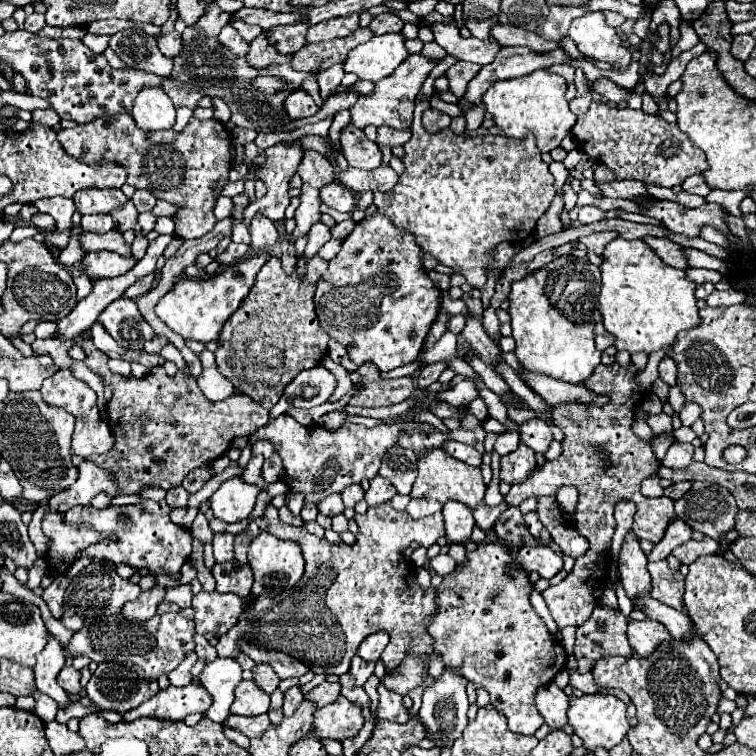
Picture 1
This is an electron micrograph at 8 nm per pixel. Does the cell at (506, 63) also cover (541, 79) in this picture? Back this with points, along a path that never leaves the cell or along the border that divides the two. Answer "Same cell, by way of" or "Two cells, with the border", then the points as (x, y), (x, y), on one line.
Two cells, with the border (482, 103), (483, 94), (495, 82), (528, 76), (535, 72), (535, 70), (545, 69)

